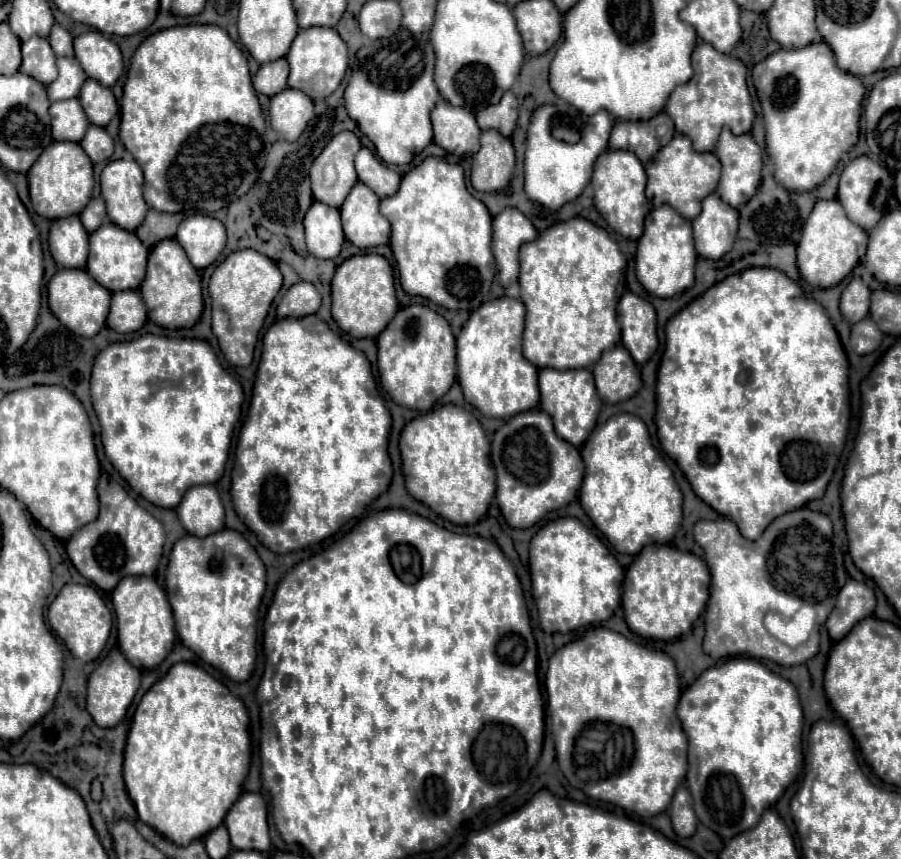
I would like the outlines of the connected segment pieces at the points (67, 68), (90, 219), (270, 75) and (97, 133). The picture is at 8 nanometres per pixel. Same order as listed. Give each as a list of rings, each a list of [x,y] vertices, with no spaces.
[[[59,57],[57,69],[59,69],[59,77],[51,85],[47,85],[49,101],[79,97],[79,89],[83,85],[83,81],[87,79],[87,75],[83,73],[77,59],[75,57]]]
[[[91,199],[89,205],[83,209],[83,213],[79,217],[83,221],[83,227],[89,233],[93,233],[105,221],[105,205],[103,205],[103,199]]]
[[[279,59],[273,61],[271,65],[259,67],[257,75],[253,77],[253,87],[257,93],[271,97],[287,87],[287,77],[289,77],[289,65],[285,59]]]
[[[89,125],[85,137],[81,139],[81,147],[91,157],[93,163],[107,161],[113,155],[113,139],[103,127],[97,125]]]

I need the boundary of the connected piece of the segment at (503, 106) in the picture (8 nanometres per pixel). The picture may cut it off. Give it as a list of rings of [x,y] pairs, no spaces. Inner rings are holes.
[[[507,91],[503,93],[501,101],[495,105],[489,105],[487,109],[477,113],[477,123],[479,127],[485,129],[495,129],[499,133],[503,133],[505,137],[511,137],[513,129],[515,129],[515,121],[517,121],[517,97]]]

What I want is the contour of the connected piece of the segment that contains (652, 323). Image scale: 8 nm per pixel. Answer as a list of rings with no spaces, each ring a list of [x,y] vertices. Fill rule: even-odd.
[[[625,291],[617,305],[617,321],[621,325],[623,345],[631,357],[643,365],[657,349],[657,319],[653,305]]]

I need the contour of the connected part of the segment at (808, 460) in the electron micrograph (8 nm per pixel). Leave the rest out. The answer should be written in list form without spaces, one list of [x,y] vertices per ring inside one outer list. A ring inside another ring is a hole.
[[[749,267],[745,271],[729,275],[721,283],[715,283],[701,297],[697,297],[687,307],[683,307],[677,315],[673,315],[665,325],[665,337],[667,337],[665,353],[657,371],[657,413],[655,413],[657,437],[663,451],[681,467],[681,471],[689,479],[695,495],[703,499],[707,505],[711,505],[723,517],[735,521],[735,525],[747,539],[757,539],[765,531],[765,527],[779,515],[785,515],[791,509],[799,509],[811,499],[823,497],[825,487],[833,475],[833,467],[831,467],[835,459],[833,451],[839,451],[845,445],[845,435],[849,425],[848,356],[853,353],[846,351],[839,341],[839,335],[833,329],[825,307],[813,299],[807,299],[801,287],[793,279],[789,279],[783,271],[769,269],[769,267]],[[795,401],[797,401],[797,409],[805,413],[809,411],[809,419],[805,419],[803,425],[799,419],[795,423],[795,417],[799,417],[795,415]]]

